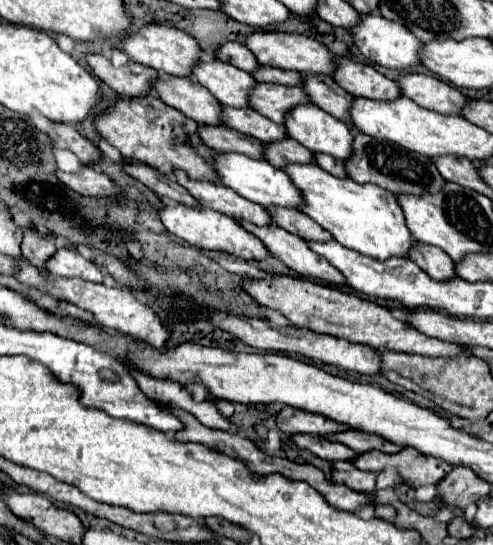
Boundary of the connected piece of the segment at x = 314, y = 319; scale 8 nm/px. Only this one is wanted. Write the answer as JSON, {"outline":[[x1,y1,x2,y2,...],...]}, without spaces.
{"outline":[[273,274,271,278,241,278,241,288,255,298,261,306,279,310,291,326,307,328,319,334,329,334,335,338,345,338,353,344,367,344,375,350,393,350,421,356,457,356,467,354,461,346,447,344,435,338,427,338,413,326,397,320,391,312,375,302,363,300,357,294,341,290,337,286,327,286,309,278,293,278,283,274]]}

